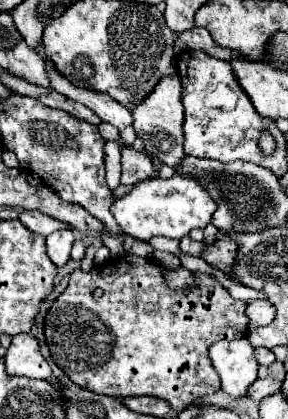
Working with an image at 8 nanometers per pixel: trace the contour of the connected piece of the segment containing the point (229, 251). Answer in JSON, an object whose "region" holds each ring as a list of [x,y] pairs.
{"region":[[[220,235],[216,239],[216,243],[210,245],[206,253],[202,253],[202,259],[210,267],[222,271],[224,275],[228,275],[232,279],[236,279],[236,275],[232,271],[234,263],[236,263],[236,257],[238,257],[238,243],[234,243],[234,239],[230,239],[228,235]]]}

